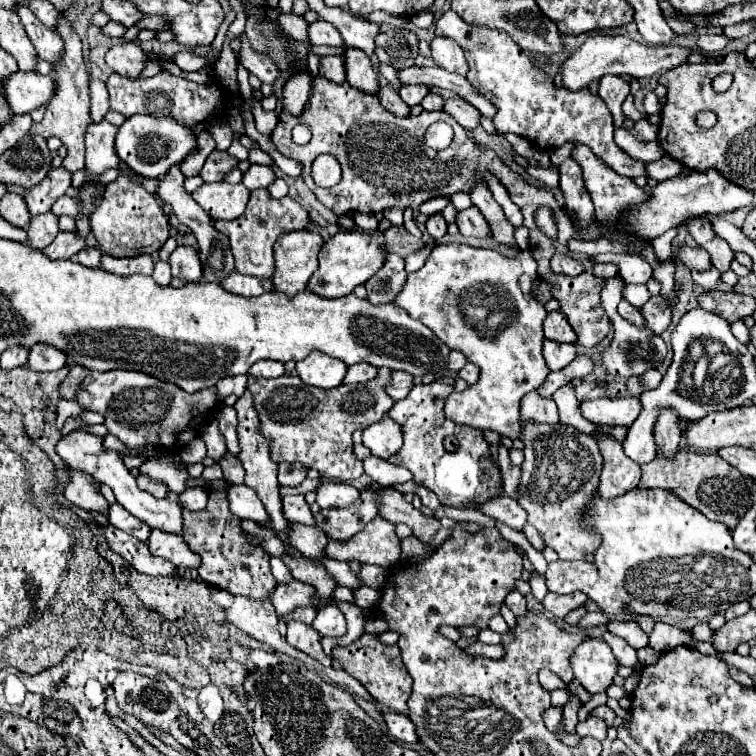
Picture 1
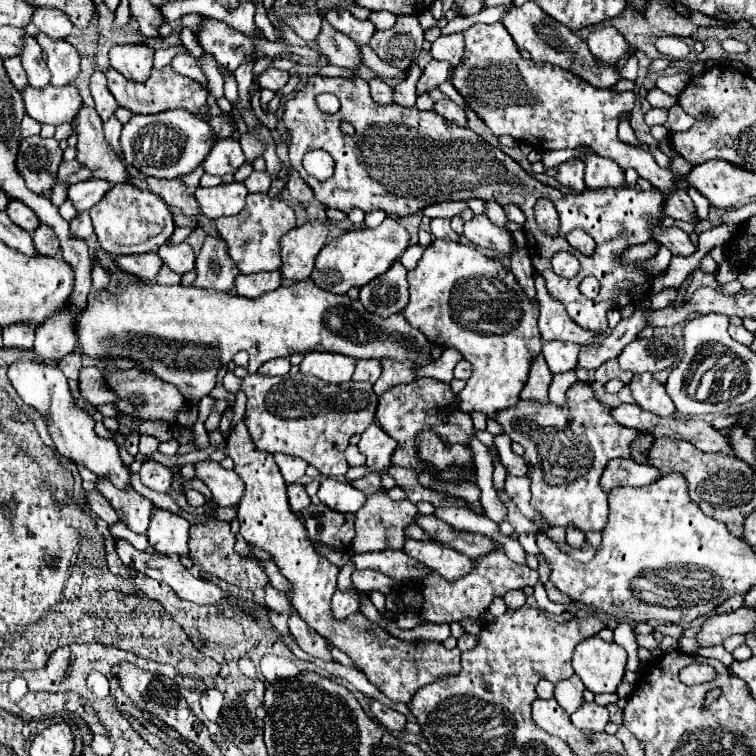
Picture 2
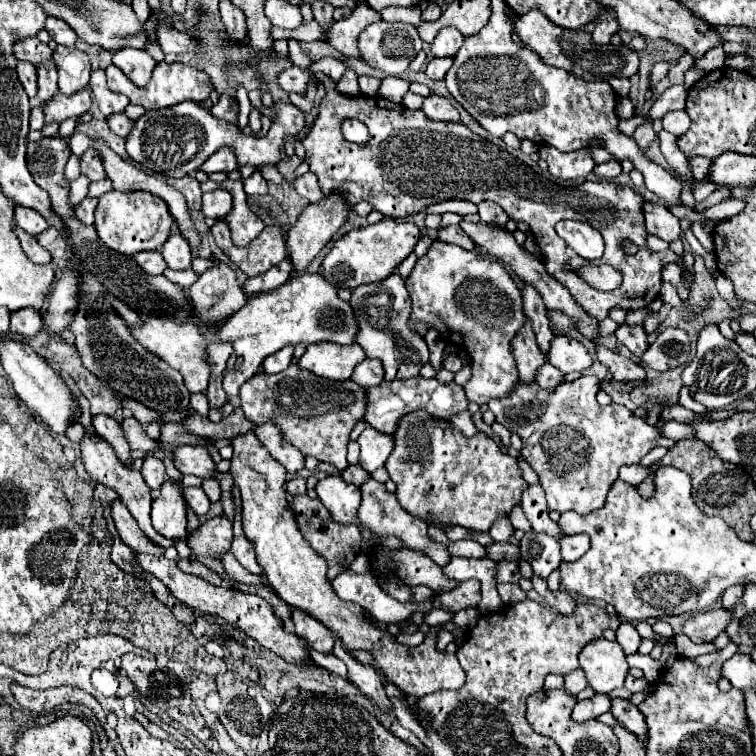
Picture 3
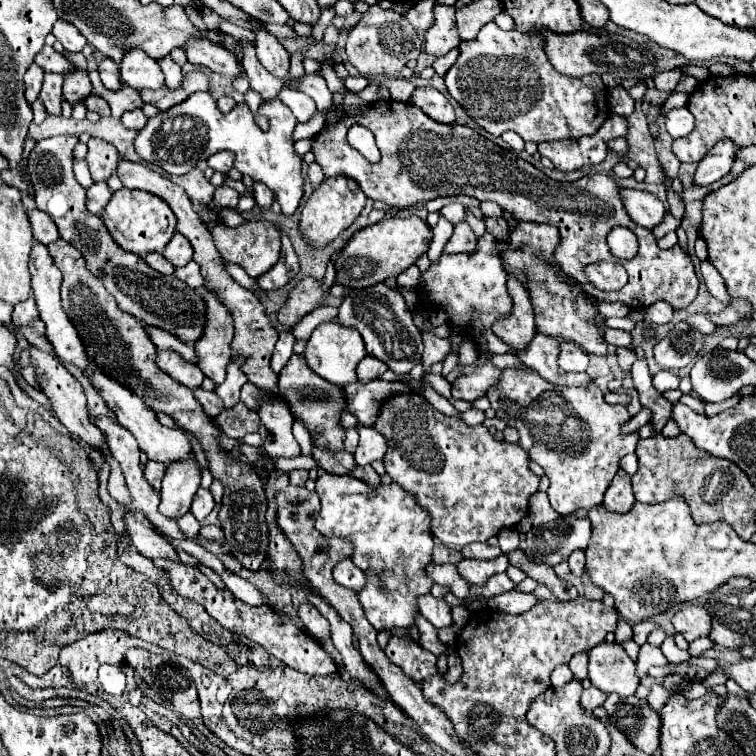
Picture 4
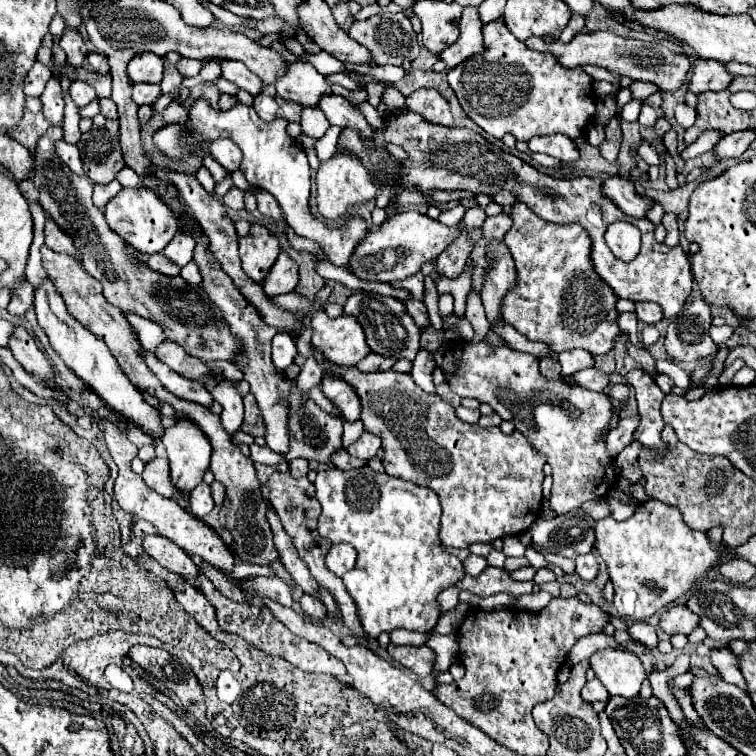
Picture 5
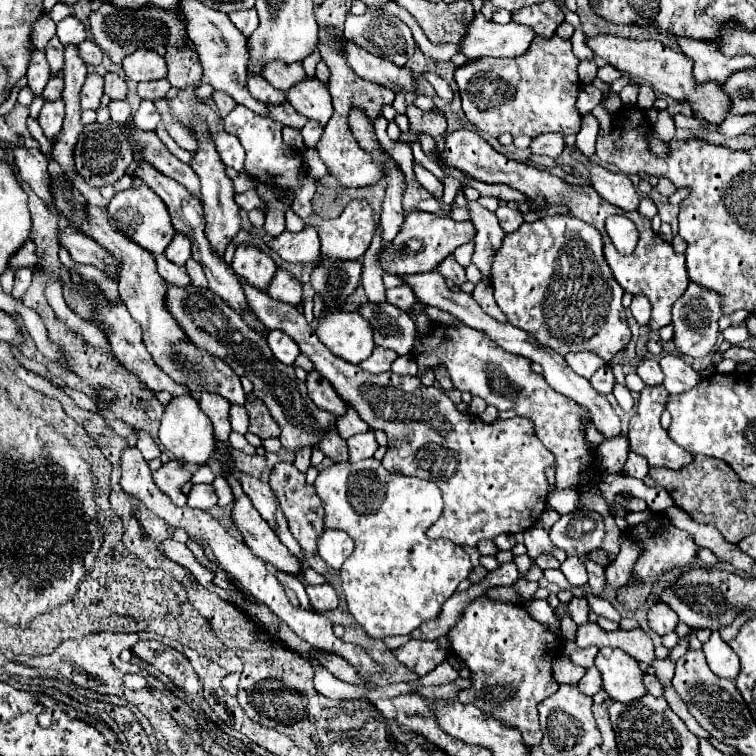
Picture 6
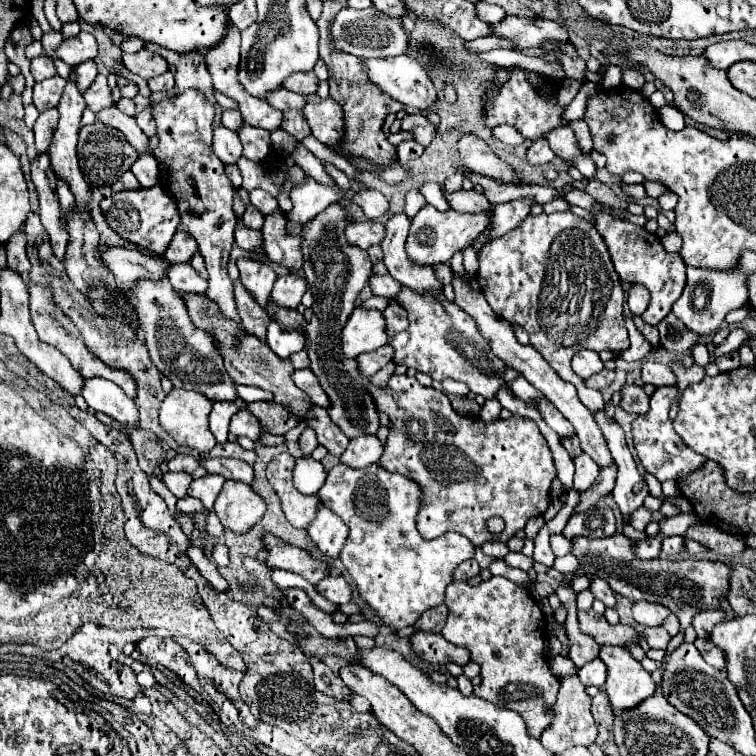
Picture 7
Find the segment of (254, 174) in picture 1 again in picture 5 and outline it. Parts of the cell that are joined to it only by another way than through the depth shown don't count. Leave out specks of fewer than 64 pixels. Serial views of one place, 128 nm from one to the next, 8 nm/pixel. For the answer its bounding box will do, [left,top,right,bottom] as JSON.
[256,188,282,220]

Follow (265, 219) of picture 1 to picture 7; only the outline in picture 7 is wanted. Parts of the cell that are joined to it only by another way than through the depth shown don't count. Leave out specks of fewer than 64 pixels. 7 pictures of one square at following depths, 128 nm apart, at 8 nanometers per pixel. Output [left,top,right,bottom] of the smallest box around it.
[236,256,276,308]

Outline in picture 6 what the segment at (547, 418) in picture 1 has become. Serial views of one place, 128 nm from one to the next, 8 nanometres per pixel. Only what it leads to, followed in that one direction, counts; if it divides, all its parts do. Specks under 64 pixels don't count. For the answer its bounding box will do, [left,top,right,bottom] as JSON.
[468,202,506,284]

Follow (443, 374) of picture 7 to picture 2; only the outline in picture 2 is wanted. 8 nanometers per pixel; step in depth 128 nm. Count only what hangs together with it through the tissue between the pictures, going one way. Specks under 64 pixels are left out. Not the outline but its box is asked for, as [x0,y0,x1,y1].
[496,380,640,534]

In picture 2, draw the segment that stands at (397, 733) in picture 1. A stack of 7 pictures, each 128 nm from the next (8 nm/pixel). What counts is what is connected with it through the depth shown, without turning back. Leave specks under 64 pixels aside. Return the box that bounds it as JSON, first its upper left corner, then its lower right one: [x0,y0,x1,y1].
[370,700,406,732]

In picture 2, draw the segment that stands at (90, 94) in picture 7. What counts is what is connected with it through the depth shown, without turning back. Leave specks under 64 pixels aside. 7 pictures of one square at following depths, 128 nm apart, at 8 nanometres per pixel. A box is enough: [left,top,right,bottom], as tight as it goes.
[34,32,80,86]

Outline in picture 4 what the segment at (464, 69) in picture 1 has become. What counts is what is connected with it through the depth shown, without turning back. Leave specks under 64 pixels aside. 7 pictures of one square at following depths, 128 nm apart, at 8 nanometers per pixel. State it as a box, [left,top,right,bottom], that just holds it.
[424,6,460,56]

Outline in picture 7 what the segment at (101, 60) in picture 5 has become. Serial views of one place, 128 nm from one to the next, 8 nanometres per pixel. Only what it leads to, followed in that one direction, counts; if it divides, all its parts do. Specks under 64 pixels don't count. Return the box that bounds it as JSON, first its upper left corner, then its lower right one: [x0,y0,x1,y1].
[56,32,98,66]

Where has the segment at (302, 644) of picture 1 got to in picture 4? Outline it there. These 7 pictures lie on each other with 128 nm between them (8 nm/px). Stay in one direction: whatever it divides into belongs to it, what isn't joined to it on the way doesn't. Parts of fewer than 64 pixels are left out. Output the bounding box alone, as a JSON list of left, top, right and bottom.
[298,602,330,640]

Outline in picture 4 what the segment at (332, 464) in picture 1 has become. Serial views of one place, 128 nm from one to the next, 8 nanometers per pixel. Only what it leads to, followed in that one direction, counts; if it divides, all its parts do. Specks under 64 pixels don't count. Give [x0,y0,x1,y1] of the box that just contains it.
[240,354,346,452]

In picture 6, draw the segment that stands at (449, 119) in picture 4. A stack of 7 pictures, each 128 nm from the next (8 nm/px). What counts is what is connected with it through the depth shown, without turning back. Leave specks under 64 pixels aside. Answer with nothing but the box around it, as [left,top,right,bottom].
[406,104,448,138]

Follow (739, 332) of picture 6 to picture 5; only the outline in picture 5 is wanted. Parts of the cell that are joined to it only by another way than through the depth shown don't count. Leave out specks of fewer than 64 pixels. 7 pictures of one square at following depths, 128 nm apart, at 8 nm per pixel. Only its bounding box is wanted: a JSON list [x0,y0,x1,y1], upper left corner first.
[710,326,732,344]

